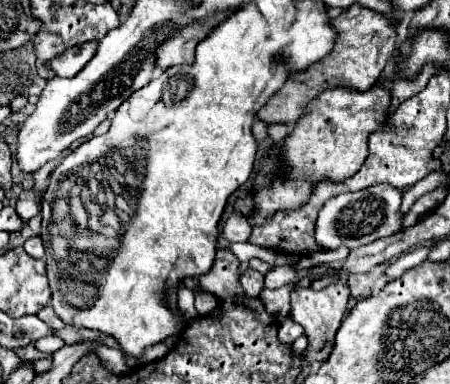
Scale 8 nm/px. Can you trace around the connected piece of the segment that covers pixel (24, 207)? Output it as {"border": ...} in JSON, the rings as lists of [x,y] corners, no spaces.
{"border":[[[30,188],[26,192],[22,192],[16,200],[16,212],[18,216],[28,222],[32,216],[36,216],[40,212],[40,202],[42,202],[42,194],[44,190],[36,190],[36,188]]]}

